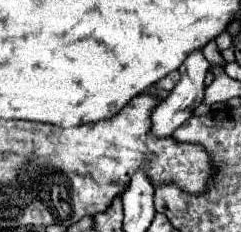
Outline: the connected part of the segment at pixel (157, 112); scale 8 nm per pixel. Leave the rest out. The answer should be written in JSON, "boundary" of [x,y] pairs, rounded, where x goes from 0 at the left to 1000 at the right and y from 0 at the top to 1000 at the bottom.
{"boundary":[[[838,207],[805,216],[739,293],[755,328],[747,353],[631,483],[631,578],[647,595],[714,586],[714,569],[797,500],[805,466],[838,448],[863,293],[871,276],[838,233]]]}

